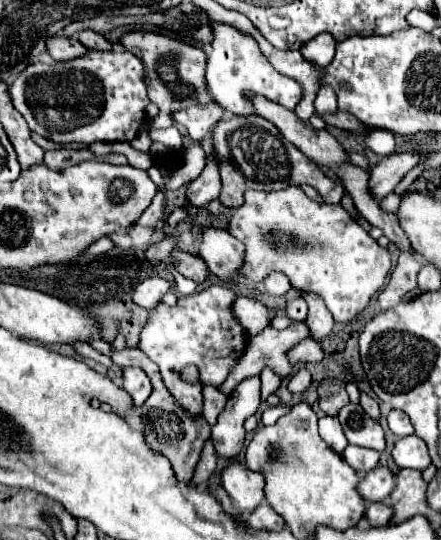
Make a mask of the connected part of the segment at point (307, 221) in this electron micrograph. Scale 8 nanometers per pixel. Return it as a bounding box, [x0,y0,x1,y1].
[229,186,391,322]

